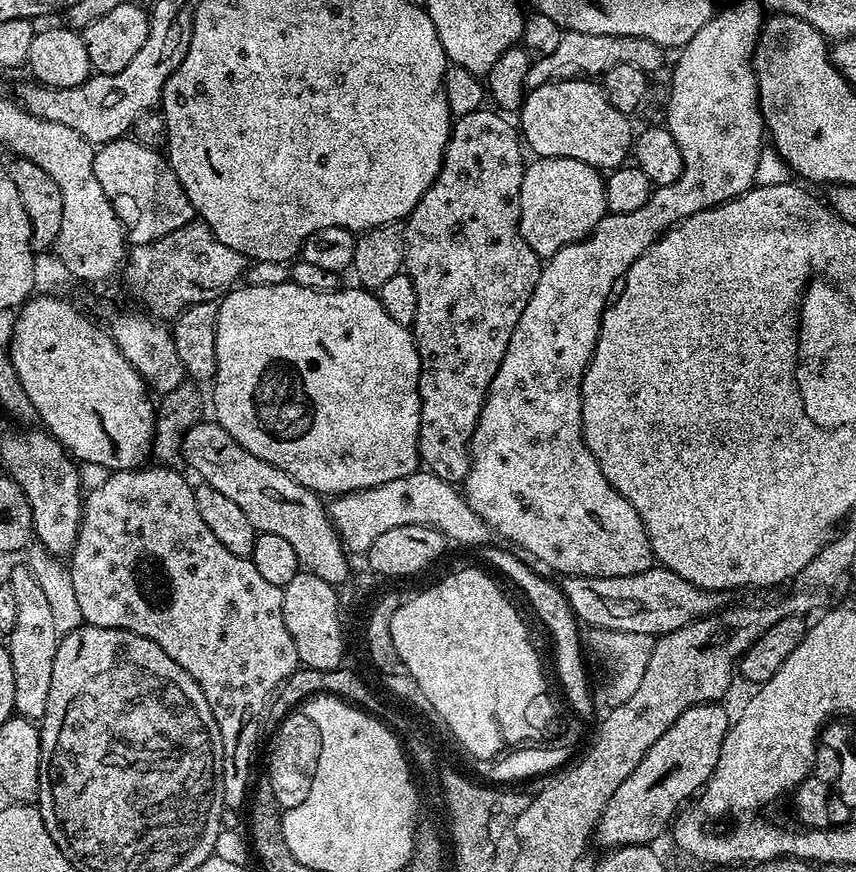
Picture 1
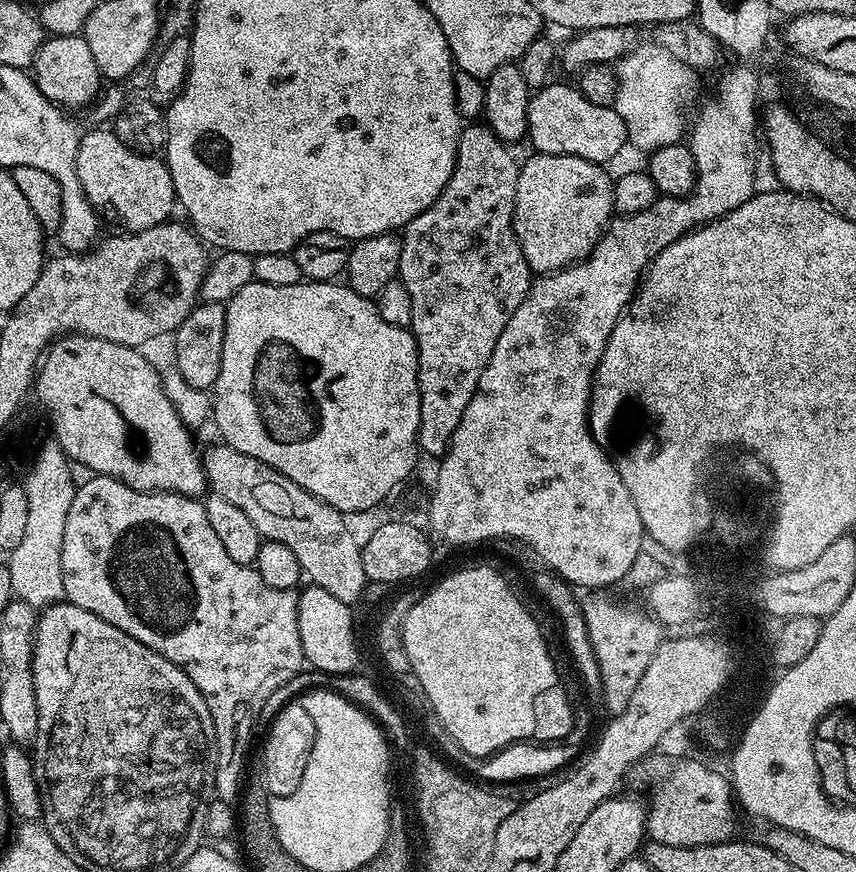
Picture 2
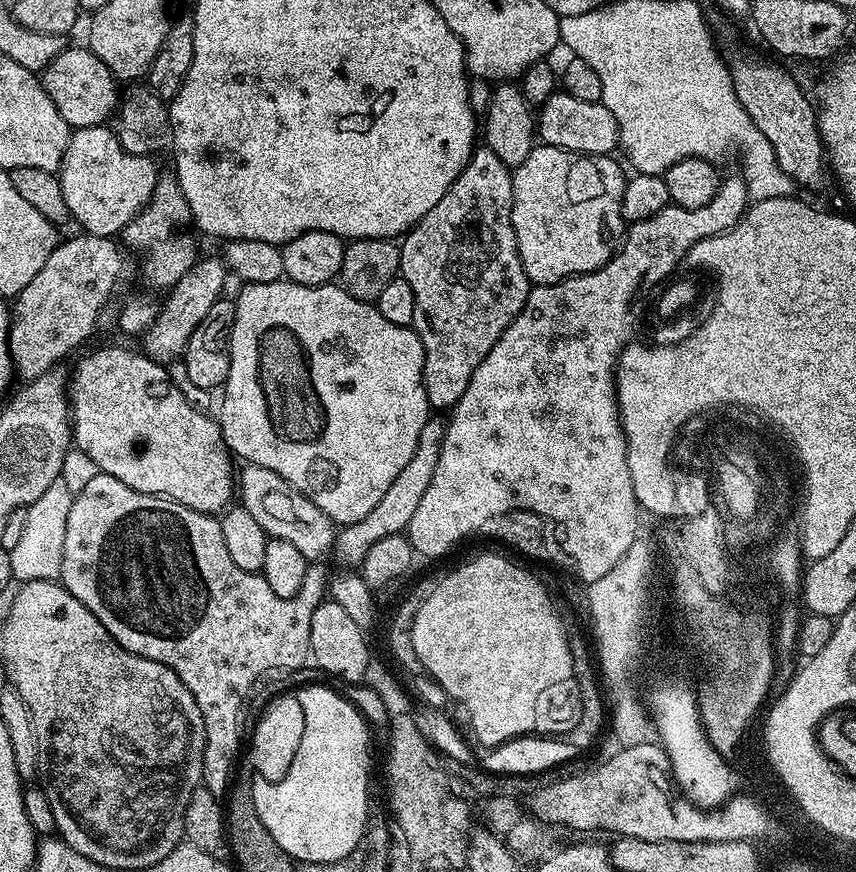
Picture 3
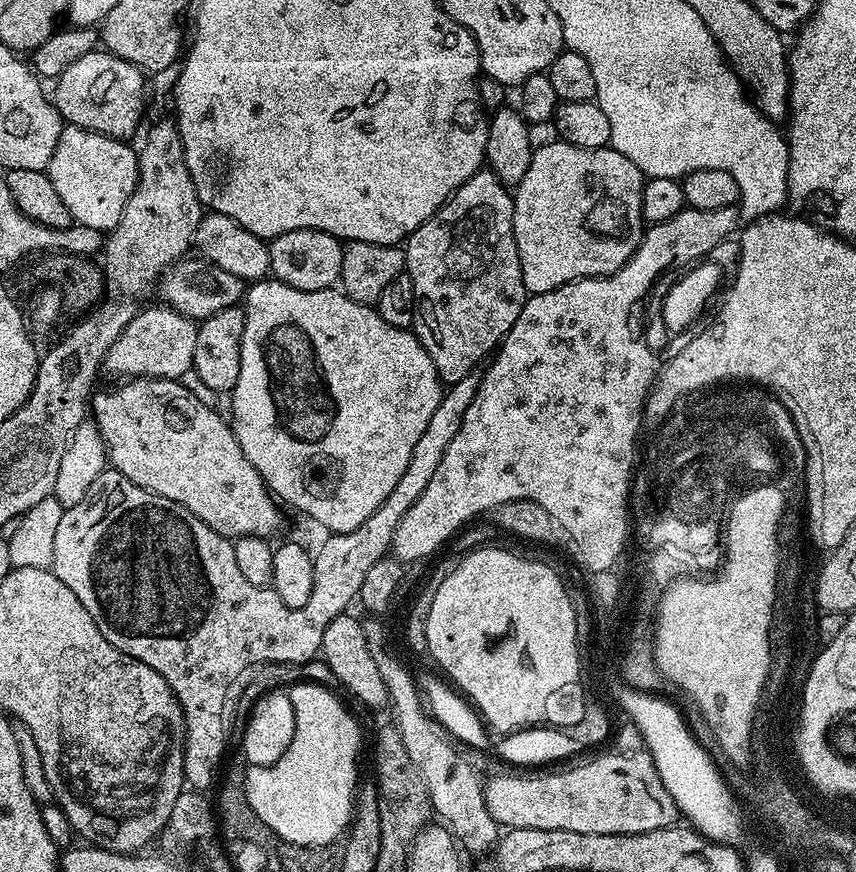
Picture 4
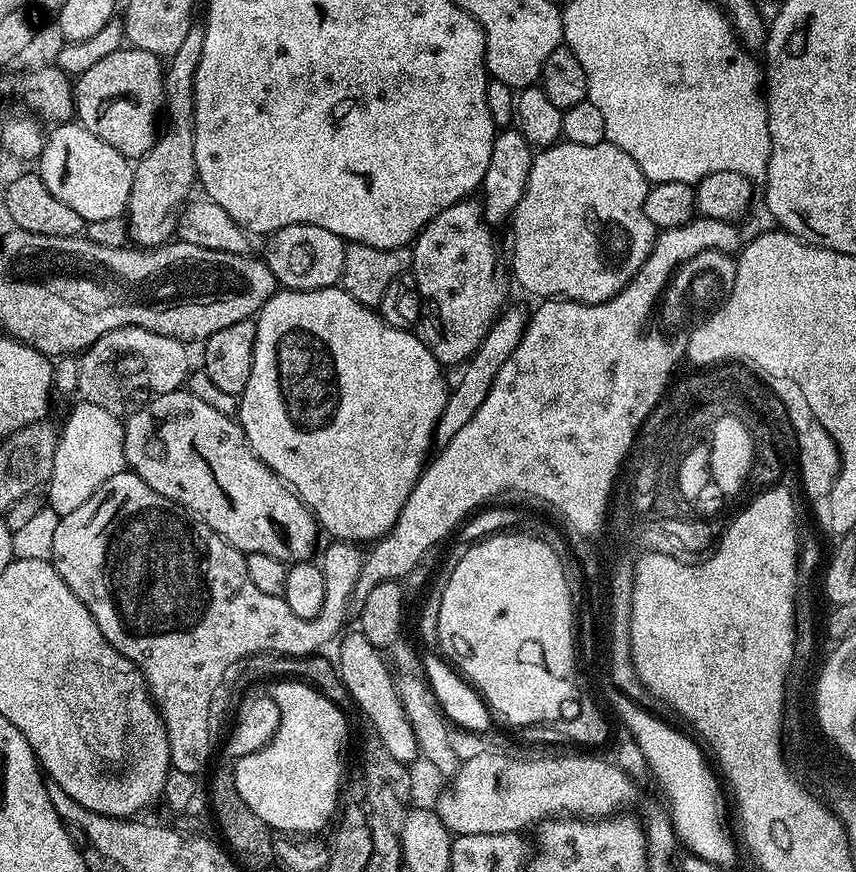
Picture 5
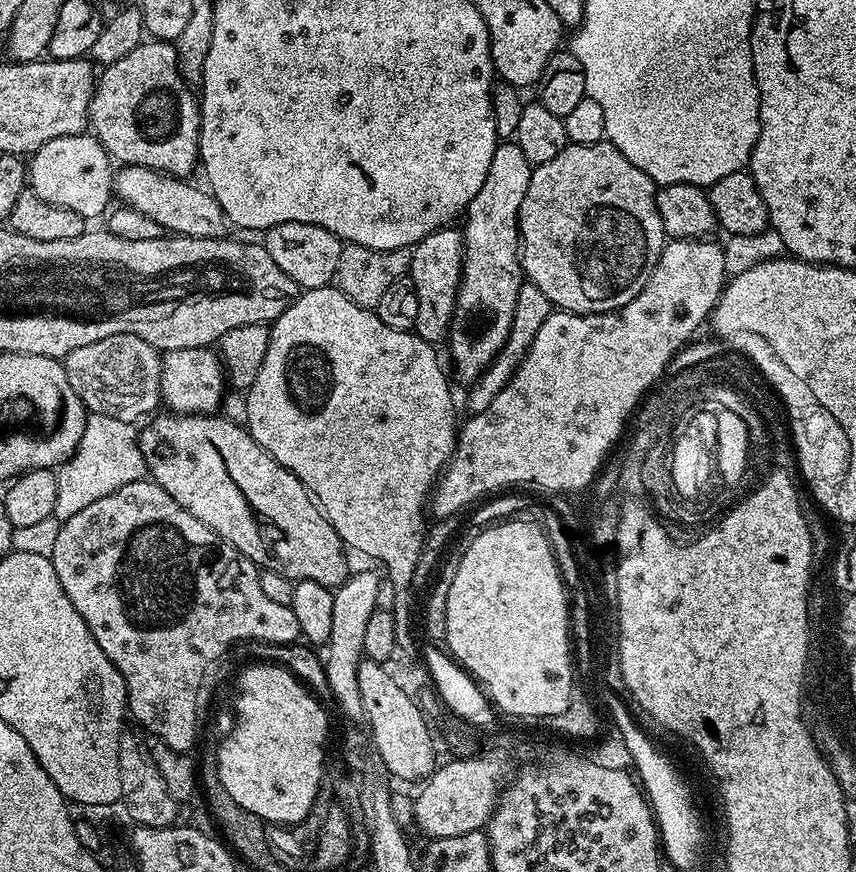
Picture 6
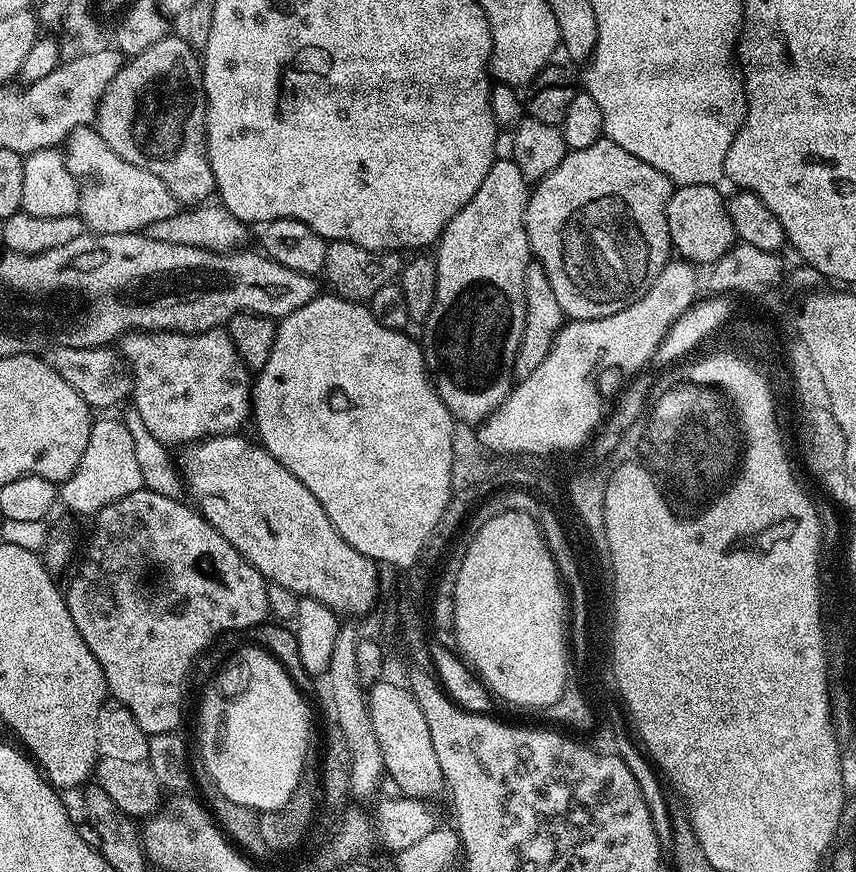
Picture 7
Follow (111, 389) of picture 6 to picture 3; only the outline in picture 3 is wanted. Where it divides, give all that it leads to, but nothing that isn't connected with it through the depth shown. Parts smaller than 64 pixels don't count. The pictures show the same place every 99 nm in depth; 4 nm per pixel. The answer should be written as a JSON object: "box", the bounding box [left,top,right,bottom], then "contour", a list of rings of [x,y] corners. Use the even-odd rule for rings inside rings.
{"box":[142,257,228,362],"contour":[[[219,257],[199,259],[167,293],[168,298],[164,304],[161,303],[155,321],[143,333],[142,348],[145,355],[161,362],[177,359],[183,353],[185,344],[197,329],[198,323],[202,322],[214,302],[221,299],[226,278],[228,279],[227,265]]]}

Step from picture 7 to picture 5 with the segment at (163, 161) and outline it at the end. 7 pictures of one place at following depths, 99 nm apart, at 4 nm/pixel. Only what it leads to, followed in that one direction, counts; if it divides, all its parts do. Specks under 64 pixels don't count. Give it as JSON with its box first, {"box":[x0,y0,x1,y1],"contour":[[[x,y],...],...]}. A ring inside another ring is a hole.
{"box":[75,46,165,156],"contour":[[[121,46],[114,54],[106,54],[102,62],[90,66],[86,74],[75,77],[75,119],[90,130],[90,134],[98,134],[102,142],[114,146],[122,155],[144,156],[146,150],[154,146],[164,112],[165,71],[161,57],[146,50]]]}

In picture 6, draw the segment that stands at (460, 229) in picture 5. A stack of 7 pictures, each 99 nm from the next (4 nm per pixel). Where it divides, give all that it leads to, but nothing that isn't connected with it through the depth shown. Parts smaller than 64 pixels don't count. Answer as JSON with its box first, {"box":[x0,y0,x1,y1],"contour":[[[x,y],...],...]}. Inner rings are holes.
{"box":[408,226,462,346],"contour":[[[445,226],[411,247],[412,261],[408,275],[412,277],[414,290],[418,294],[418,318],[414,331],[433,346],[439,345],[439,340],[441,343],[447,337],[452,323],[452,311],[456,309],[456,291],[460,289],[462,236],[459,231],[451,232],[452,230]]]}

